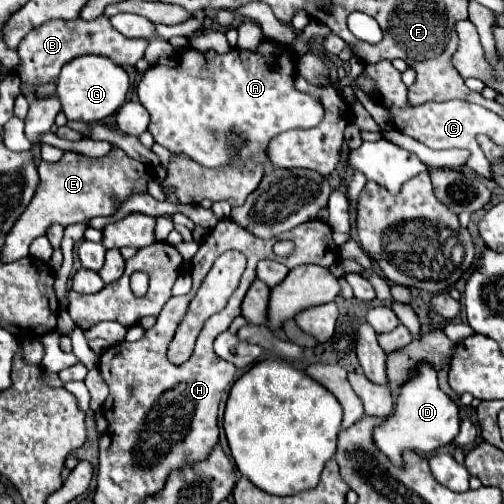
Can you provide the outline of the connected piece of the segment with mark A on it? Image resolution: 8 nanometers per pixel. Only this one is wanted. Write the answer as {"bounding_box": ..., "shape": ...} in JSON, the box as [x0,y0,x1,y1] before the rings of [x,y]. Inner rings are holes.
{"bounding_box":[138,45,324,171],"shape":[[[276,45],[270,49],[270,53],[268,49],[262,49],[258,53],[232,49],[226,55],[218,55],[214,51],[202,53],[196,49],[184,49],[180,53],[178,67],[172,69],[164,65],[152,65],[138,83],[140,103],[150,113],[148,131],[152,133],[156,143],[164,145],[172,153],[186,153],[204,167],[222,167],[230,161],[232,153],[240,153],[242,159],[262,163],[268,171],[272,167],[266,155],[266,145],[274,135],[288,129],[314,127],[324,117],[324,109],[318,99],[294,89],[296,63],[292,65],[292,61],[294,61],[292,51],[286,51],[286,47],[276,49]],[[228,131],[234,133],[236,137],[244,137],[246,141],[238,149],[230,147],[230,141],[226,137]]]}

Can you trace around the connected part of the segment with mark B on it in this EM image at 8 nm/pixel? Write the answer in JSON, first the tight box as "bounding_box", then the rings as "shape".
{"bounding_box":[18,15,148,85],"shape":[[[104,15],[94,21],[84,21],[84,19],[46,21],[44,25],[32,29],[20,41],[18,55],[22,59],[22,65],[20,65],[18,77],[28,85],[50,83],[50,81],[58,79],[60,69],[68,61],[72,61],[74,57],[80,57],[80,55],[104,55],[126,67],[126,65],[134,65],[136,61],[140,61],[144,57],[146,45],[148,43],[144,39],[128,39],[128,37],[120,35],[120,31],[116,31],[110,25],[108,17],[104,17]]]}

